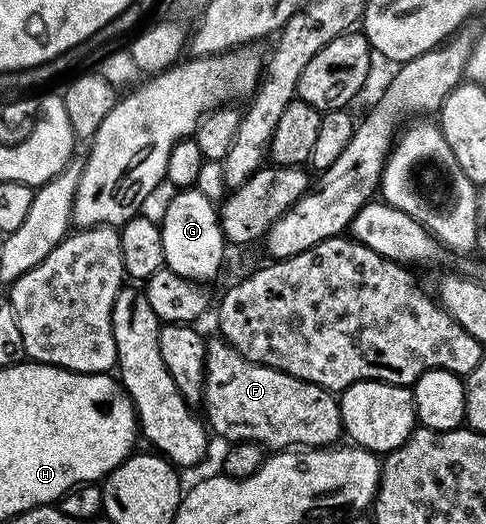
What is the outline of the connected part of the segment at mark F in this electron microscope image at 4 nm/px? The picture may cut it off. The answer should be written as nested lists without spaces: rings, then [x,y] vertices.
[[[225,338],[211,339],[206,345],[206,381],[202,387],[202,404],[206,408],[205,419],[218,436],[227,436],[227,441],[255,440],[267,450],[290,450],[295,446],[302,448],[321,448],[335,443],[337,436],[343,435],[340,418],[339,397],[313,384],[301,380],[280,368],[260,364],[245,356]]]

